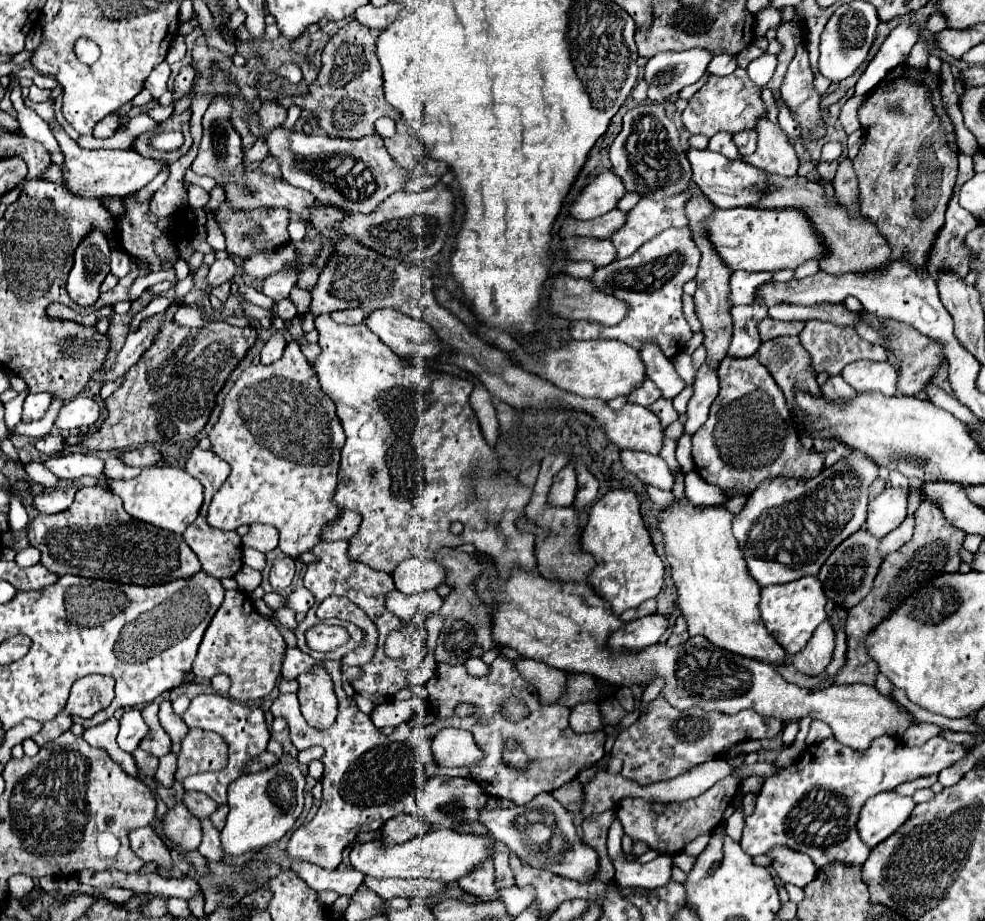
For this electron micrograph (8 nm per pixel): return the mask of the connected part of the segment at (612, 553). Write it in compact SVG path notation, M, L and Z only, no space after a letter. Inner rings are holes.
M614 489L592 505L590 521L582 533L580 543L582 543L582 549L590 553L596 561L596 567L588 575L588 581L594 589L598 589L600 581L614 571L622 571L626 577L626 583L618 591L618 595L608 599L614 615L622 615L622 611L638 607L640 603L660 593L662 577L664 577L664 563L654 551L650 533L646 531L644 521L640 517L640 503L630 489Z

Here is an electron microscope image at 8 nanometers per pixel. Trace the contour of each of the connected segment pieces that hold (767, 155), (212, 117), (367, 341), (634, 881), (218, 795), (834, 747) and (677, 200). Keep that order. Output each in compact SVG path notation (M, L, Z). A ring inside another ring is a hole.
M766 117L758 121L758 149L751 155L743 156L742 161L750 163L762 171L784 175L784 177L794 177L798 173L798 157L794 153L794 147L788 143L788 135Z
M218 95L212 99L210 107L206 109L206 113L202 117L202 129L204 129L202 141L200 141L198 155L196 155L194 163L190 165L190 169L196 175L212 177L218 185L222 185L226 191L226 199L230 201L230 207L234 211L252 211L252 209L260 209L260 207L276 207L276 209L284 207L284 209L300 215L300 219L308 221L310 207L316 203L316 199L308 191L290 187L286 181L280 181L268 173L262 173L260 169L248 171L248 167L244 165L244 151L242 151L240 135L236 133L234 125L230 123L232 111L234 111L234 107L228 97Z
M320 315L316 319L316 329L320 333L322 355L314 363L314 371L320 379L322 391L336 403L346 433L334 501L342 511L352 509L362 515L360 531L350 539L350 557L378 571L392 573L394 567L408 557L434 559L434 551L442 547L472 543L478 551L494 557L502 577L506 577L512 567L520 565L524 569L536 569L532 553L534 535L516 529L516 519L524 515L532 491L504 471L500 473L498 455L486 445L478 419L470 407L474 383L444 371L430 371L412 365L394 355L366 325L338 325L330 315ZM370 469L376 473L370 475ZM454 521L464 525L460 535L450 533Z
M618 819L612 821L610 833L608 833L608 855L616 867L616 883L622 887L644 887L644 889L656 889L668 883L672 873L672 861L668 855L658 855L654 861L642 865L634 861L626 861L624 853L620 851L620 839L622 839L622 825Z
M216 693L210 695L198 695L192 699L190 707L182 713L182 721L188 727L200 727L204 731L214 731L218 735L222 735L228 743L228 765L218 771L218 773L198 773L198 775L190 775L184 779L184 789L186 791L202 791L206 793L210 799L214 799L218 805L226 803L226 789L228 785L238 779L242 775L242 767L254 759L256 755L260 755L270 739L270 731L266 727L266 719L264 719L264 711L260 707L254 705L246 705Z
M828 737L818 745L810 745L796 763L792 763L790 767L782 769L780 773L764 781L756 799L754 813L745 820L740 840L741 847L749 855L766 855L774 847L788 847L788 849L810 855L818 867L832 865L832 863L864 865L864 861L870 855L870 847L862 843L856 831L858 811L862 809L862 803L868 797L880 791L890 791L904 781L912 781L922 775L940 773L944 767L950 767L952 763L960 761L966 753L968 749L946 741L944 737L934 737L922 747L906 747L894 737L878 737L872 743L872 747L866 751L850 749L838 743L834 737Z
M682 193L682 195L676 195L676 197L670 197L670 199L662 199L662 201L654 201L654 199L640 199L638 205L628 211L628 217L626 217L626 223L610 235L610 241L614 243L616 251L618 251L618 259L622 257L630 257L640 245L644 245L646 241L650 241L652 237L656 237L658 233L670 229L670 227L686 227L688 225L688 217L684 213L684 207L688 203L690 195Z

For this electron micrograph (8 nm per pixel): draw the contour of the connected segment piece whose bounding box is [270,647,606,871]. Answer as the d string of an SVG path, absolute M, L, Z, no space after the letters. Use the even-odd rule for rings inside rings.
M287 647L285 658L282 664L281 674L287 680L297 679L297 677L306 671L309 671L314 665L322 664L328 669L328 673L332 675L334 681L334 691L338 695L338 721L324 729L318 731L314 727L310 727L306 723L306 719L302 717L300 709L298 709L298 699L296 695L280 695L270 711L274 717L286 717L288 719L288 729L290 729L290 737L292 743L296 745L298 751L310 748L312 746L324 747L324 755L322 755L322 763L324 763L324 777L322 777L322 787L324 787L324 797L322 797L322 805L316 813L316 817L304 825L304 829L296 829L294 835L290 837L288 845L286 845L286 855L290 857L292 863L296 861L308 861L312 865L318 865L322 869L334 871L340 861L342 861L342 851L346 845L350 845L358 833L364 831L378 831L388 819L396 817L396 815L414 815L416 813L416 799L418 799L418 791L422 789L422 785L426 783L426 779L434 777L434 775L450 775L450 777L470 777L474 781L486 781L488 783L488 795L490 797L506 797L516 805L526 805L528 801L532 801L536 795L540 793L552 793L558 787L570 783L582 769L588 769L590 765L594 765L596 761L600 761L606 751L604 751L604 741L606 741L606 733L604 731L594 731L594 733L574 733L570 729L568 717L570 717L570 709L562 707L562 705L542 705L538 699L538 691L526 681L522 679L522 675L518 675L518 671L514 669L512 661L504 659L502 655L496 657L496 661L490 665L490 673L484 677L472 677L466 673L464 665L450 665L450 663L438 663L436 667L436 683L430 687L428 681L428 691L430 691L430 713L424 717L414 717L406 723L402 723L400 727L394 729L394 733L384 735L380 733L374 723L370 721L368 715L364 715L362 711L358 711L358 707L354 707L354 701L344 693L342 683L340 683L340 668L342 662L318 661L309 655L301 652L297 647ZM508 697L520 697L524 699L524 703L530 709L530 715L518 723L512 723L508 719L502 717L500 707L502 701ZM460 703L470 703L476 705L476 713L468 715L468 717L458 717L452 715L452 705L460 705ZM456 725L458 729L466 729L474 735L476 743L482 743L482 751L484 751L484 759L476 765L470 767L460 767L460 769L444 769L438 767L432 759L432 751L430 751L430 741L436 735L436 731L440 731L442 727L452 727ZM508 737L514 737L522 743L522 749L534 757L534 765L528 767L526 771L514 771L512 767L506 767L502 763L502 747L506 745Z

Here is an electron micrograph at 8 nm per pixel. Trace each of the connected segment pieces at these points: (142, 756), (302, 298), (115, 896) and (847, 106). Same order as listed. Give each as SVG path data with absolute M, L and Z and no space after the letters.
M140 747L132 752L136 763L138 763L138 769L146 775L146 777L154 777L156 773L156 767L158 767L158 759L146 751L142 751Z
M294 287L292 293L290 293L290 301L296 305L298 315L306 315L308 309L310 309L310 291Z
M108 889L108 891L102 891L100 893L102 899L108 899L108 901L118 901L118 903L126 903L126 899L134 897L134 891L124 891L124 889Z
M866 93L866 95L854 95L854 97L850 97L850 99L844 103L842 113L840 113L840 123L842 123L842 127L844 127L844 131L846 131L848 135L854 133L854 131L858 131L858 129L862 127L860 121L858 121L858 109L862 107L860 103L864 103L868 95L870 95L870 93Z

